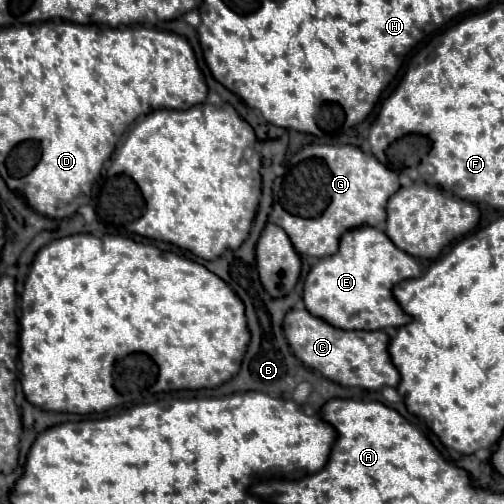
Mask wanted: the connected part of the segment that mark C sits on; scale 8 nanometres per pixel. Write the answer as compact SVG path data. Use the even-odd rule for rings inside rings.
M291 309L283 319L283 333L285 333L285 339L297 359L301 359L313 371L321 373L323 377L327 377L343 387L383 389L383 387L395 387L399 383L399 373L387 353L389 337L383 331L341 331L341 329L327 325L323 319L313 317L307 309Z

